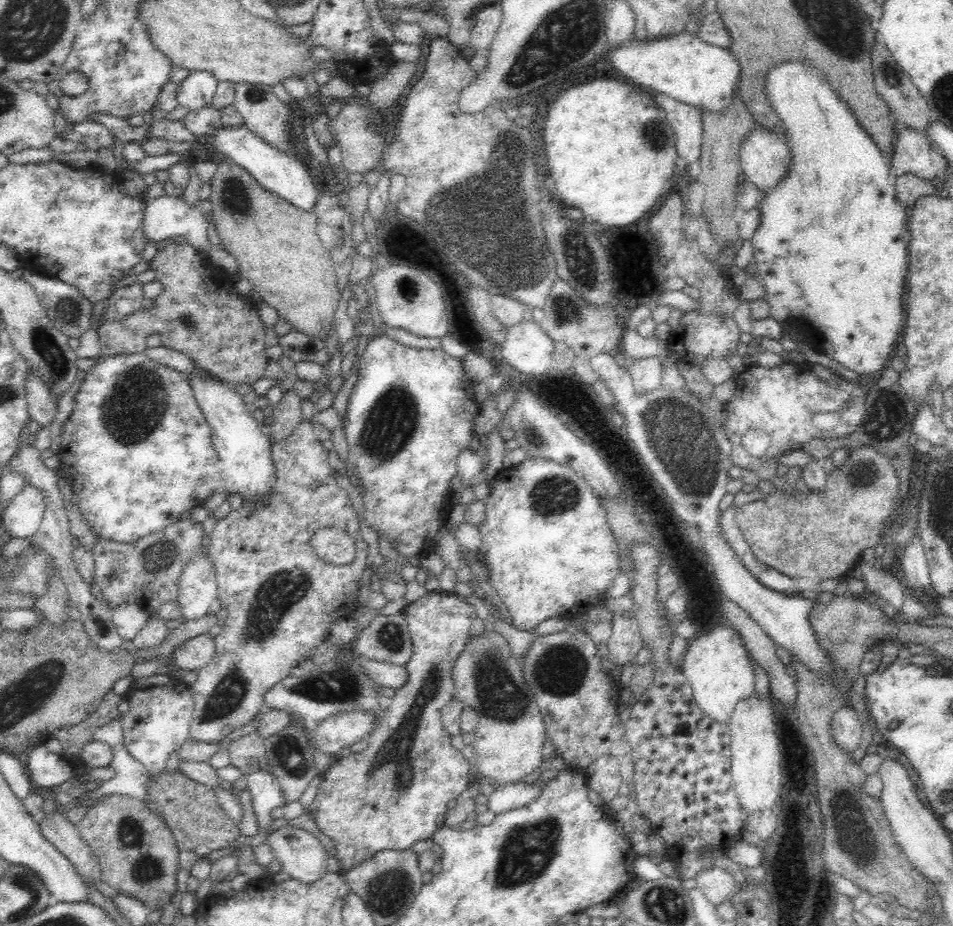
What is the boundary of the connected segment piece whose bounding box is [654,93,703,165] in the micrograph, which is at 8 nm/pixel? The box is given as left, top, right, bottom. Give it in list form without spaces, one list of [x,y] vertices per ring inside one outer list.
[[[664,93],[654,94],[656,104],[676,135],[676,150],[686,165],[700,161],[703,119],[701,110]]]

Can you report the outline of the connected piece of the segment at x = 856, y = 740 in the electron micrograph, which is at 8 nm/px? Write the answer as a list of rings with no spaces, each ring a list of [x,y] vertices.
[[[843,706],[833,714],[832,735],[844,753],[854,753],[861,744],[864,729],[852,706]]]

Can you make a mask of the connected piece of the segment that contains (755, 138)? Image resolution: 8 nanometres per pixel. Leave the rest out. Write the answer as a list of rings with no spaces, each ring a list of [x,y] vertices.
[[[757,126],[745,135],[740,146],[740,170],[765,194],[772,192],[790,170],[792,151],[787,140]]]

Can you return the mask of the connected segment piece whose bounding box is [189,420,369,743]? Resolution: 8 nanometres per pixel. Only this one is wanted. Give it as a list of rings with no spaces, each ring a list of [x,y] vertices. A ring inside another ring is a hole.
[[[303,420],[294,432],[272,445],[272,461],[276,484],[270,490],[270,502],[245,504],[250,515],[241,518],[217,519],[209,535],[208,557],[214,565],[217,598],[228,610],[221,633],[215,636],[212,660],[196,670],[197,680],[190,685],[194,701],[189,738],[199,743],[220,743],[223,738],[256,718],[264,705],[266,692],[286,678],[296,665],[308,664],[310,658],[326,638],[330,624],[338,618],[352,617],[360,605],[357,594],[362,572],[367,568],[368,545],[360,533],[356,510],[332,474],[328,463],[328,449],[314,432],[313,423]],[[324,527],[344,529],[355,541],[358,555],[350,564],[336,566],[324,562],[310,547],[310,537]]]

